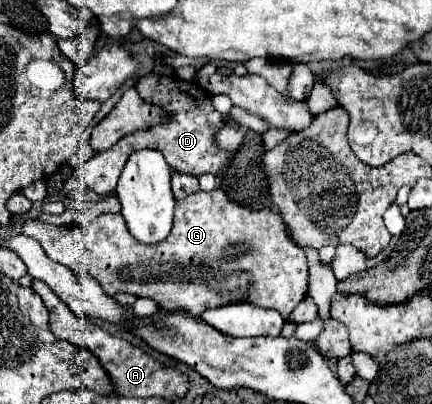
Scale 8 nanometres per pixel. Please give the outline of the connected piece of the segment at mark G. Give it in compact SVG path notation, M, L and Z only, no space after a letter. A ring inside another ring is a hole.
M198 190L190 196L186 196L184 200L176 200L176 208L174 208L174 226L172 226L172 232L170 236L164 240L164 242L156 242L156 244L142 244L142 242L136 242L134 236L130 236L128 228L126 228L126 222L122 218L122 214L100 214L96 220L92 220L90 224L86 226L52 226L52 224L44 224L40 220L26 220L22 224L22 232L30 238L36 238L42 246L42 250L46 252L46 256L70 270L74 270L78 276L92 276L100 282L100 286L104 288L104 292L108 296L116 294L116 292L128 292L128 294L134 294L134 296L146 296L146 298L152 298L160 304L160 308L164 310L184 310L188 314L194 314L194 316L200 316L204 310L208 308L218 308L218 306L226 306L226 304L232 304L232 302L248 302L248 304L254 304L254 306L262 306L262 308L274 308L282 314L282 318L288 322L292 310L306 298L306 292L308 292L308 260L304 256L304 252L294 246L290 242L290 238L286 236L284 232L284 222L280 218L278 212L274 212L272 208L260 208L260 210L254 210L250 206L240 206L236 202L230 202L228 196L224 192L204 192L204 190Z

